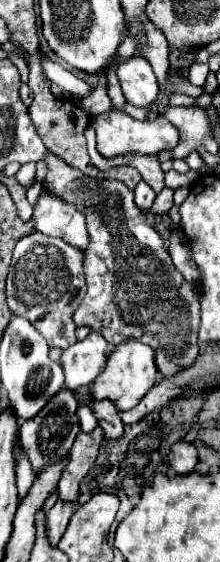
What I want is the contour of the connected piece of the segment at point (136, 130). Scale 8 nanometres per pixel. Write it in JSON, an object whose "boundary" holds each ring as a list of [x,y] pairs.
{"boundary":[[[110,111],[92,119],[92,127],[96,129],[98,123],[98,151],[104,157],[116,157],[124,153],[142,153],[142,155],[158,155],[160,151],[172,151],[180,143],[180,131],[168,123],[166,119],[158,117],[154,121],[136,121],[124,111]]]}

